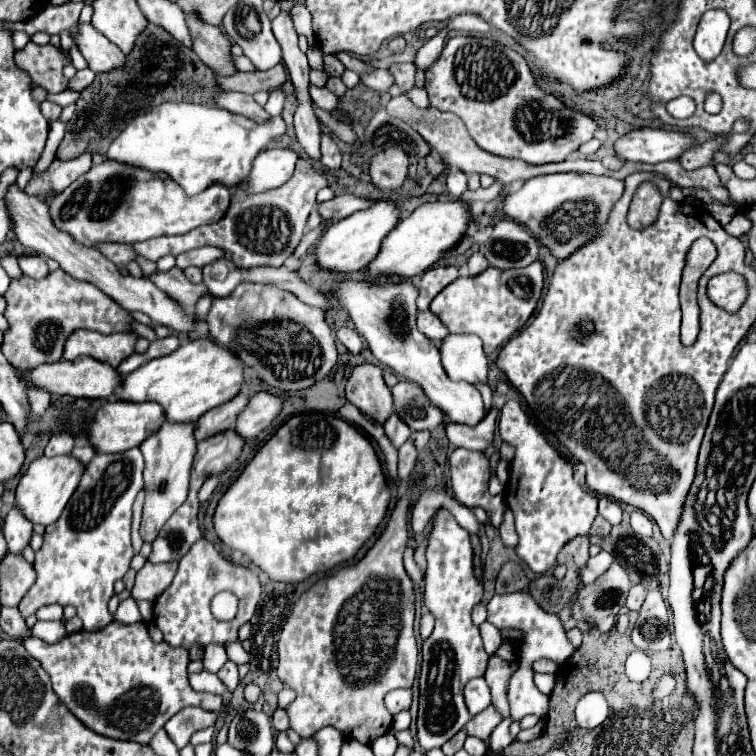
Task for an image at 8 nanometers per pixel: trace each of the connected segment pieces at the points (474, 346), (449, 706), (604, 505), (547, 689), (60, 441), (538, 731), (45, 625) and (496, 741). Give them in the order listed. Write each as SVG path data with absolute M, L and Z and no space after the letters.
M448 334L440 344L440 358L452 380L486 382L488 360L476 334Z
M438 510L428 540L428 568L424 578L424 604L436 618L434 632L422 644L418 742L424 750L440 748L466 726L470 712L464 704L462 690L470 678L484 676L490 658L482 646L478 626L470 618L474 606L482 600L482 584L474 578L472 556L468 532L448 510Z
M600 496L600 506L598 506L600 516L604 516L610 524L620 524L622 522L622 508L616 500L608 498L608 496Z
M534 674L534 684L542 694L550 694L554 688L554 674Z
M60 432L54 434L44 450L46 456L60 456L60 454L70 454L70 450L74 448L74 438L68 432Z
M543 719L536 726L534 726L530 729L520 730L520 732L518 733L515 740L519 741L519 742L525 742L527 740L534 740L534 739L538 738L542 734L544 725L546 725L545 719Z
M38 620L30 631L31 636L44 639L49 644L55 644L67 635L62 621L41 621Z
M506 718L506 720L502 720L502 724L498 724L496 730L492 732L492 736L490 736L490 744L492 744L494 750L506 748L506 746L514 740L514 738L510 736L510 730L508 730L510 724L512 724L512 718Z

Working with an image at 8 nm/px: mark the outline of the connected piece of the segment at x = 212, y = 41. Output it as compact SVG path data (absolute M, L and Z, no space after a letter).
M186 16L192 42L194 42L194 52L200 56L200 60L212 68L214 74L218 76L232 76L236 74L234 58L232 58L232 42L226 34L222 34L220 28L202 24L196 16Z

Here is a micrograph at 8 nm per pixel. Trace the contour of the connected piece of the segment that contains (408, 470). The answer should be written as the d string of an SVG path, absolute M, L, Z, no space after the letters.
M406 440L398 448L398 476L412 478L416 472L416 462L418 462L418 452L416 452L412 440Z

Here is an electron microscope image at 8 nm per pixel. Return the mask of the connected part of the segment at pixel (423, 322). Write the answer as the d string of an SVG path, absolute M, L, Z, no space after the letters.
M430 310L418 312L416 324L418 324L418 330L420 330L424 336L428 336L430 340L434 340L434 342L440 342L440 340L448 334L446 326L444 326L444 324L438 320L438 316L432 314Z

